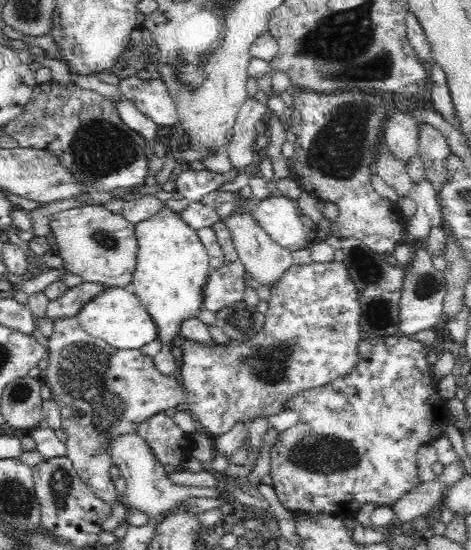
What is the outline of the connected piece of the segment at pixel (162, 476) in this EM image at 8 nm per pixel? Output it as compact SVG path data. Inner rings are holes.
M137 432L114 436L109 443L108 451L111 455L112 464L120 468L121 476L127 483L123 495L124 502L126 505L144 512L146 517L150 519L178 506L190 496L223 499L226 495L222 486L204 487L194 485L194 487L186 487L185 485L174 484L169 478L170 469L158 463L152 449L148 447L146 441Z

